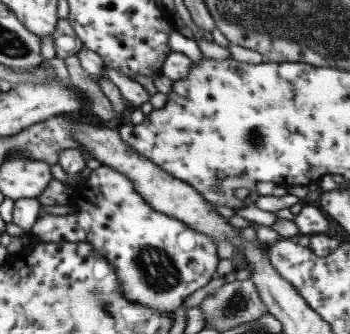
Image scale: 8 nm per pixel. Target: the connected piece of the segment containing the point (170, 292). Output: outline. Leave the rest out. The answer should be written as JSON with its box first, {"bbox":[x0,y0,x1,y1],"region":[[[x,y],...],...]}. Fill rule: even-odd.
{"bbox":[30,165,219,314],"region":[[[101,165],[85,173],[85,177],[71,187],[68,204],[75,211],[67,215],[42,213],[32,225],[30,235],[42,242],[87,242],[106,257],[116,270],[124,297],[156,311],[174,314],[190,294],[202,288],[217,272],[219,263],[217,244],[212,237],[198,233],[185,222],[170,217],[150,207],[144,197],[134,189],[134,183],[116,169]]]}

